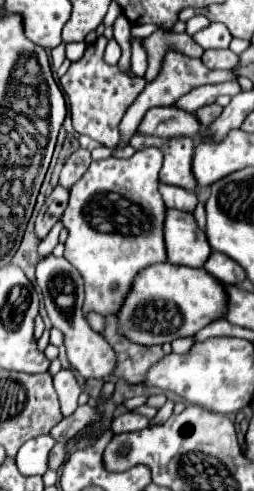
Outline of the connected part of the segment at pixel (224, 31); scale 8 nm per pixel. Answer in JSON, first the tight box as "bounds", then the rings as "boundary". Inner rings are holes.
{"bounds":[194,22,232,50],"boundary":[[[212,22],[208,28],[200,30],[200,34],[196,34],[194,38],[200,42],[200,46],[204,50],[208,50],[208,48],[228,48],[228,44],[232,40],[228,28],[224,24],[216,24],[216,22]]]}

